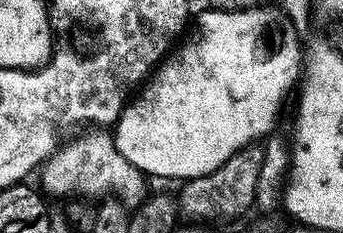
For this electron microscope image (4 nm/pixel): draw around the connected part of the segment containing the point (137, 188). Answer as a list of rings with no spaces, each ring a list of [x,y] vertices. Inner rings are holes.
[[[95,133],[73,147],[64,146],[50,156],[41,168],[43,174],[42,190],[48,196],[67,195],[66,197],[98,197],[115,196],[120,202],[134,209],[143,202],[148,194],[148,180],[142,171],[129,165],[115,148],[114,138],[107,133]],[[107,134],[107,135],[103,135]],[[47,191],[48,192],[47,192]]]

